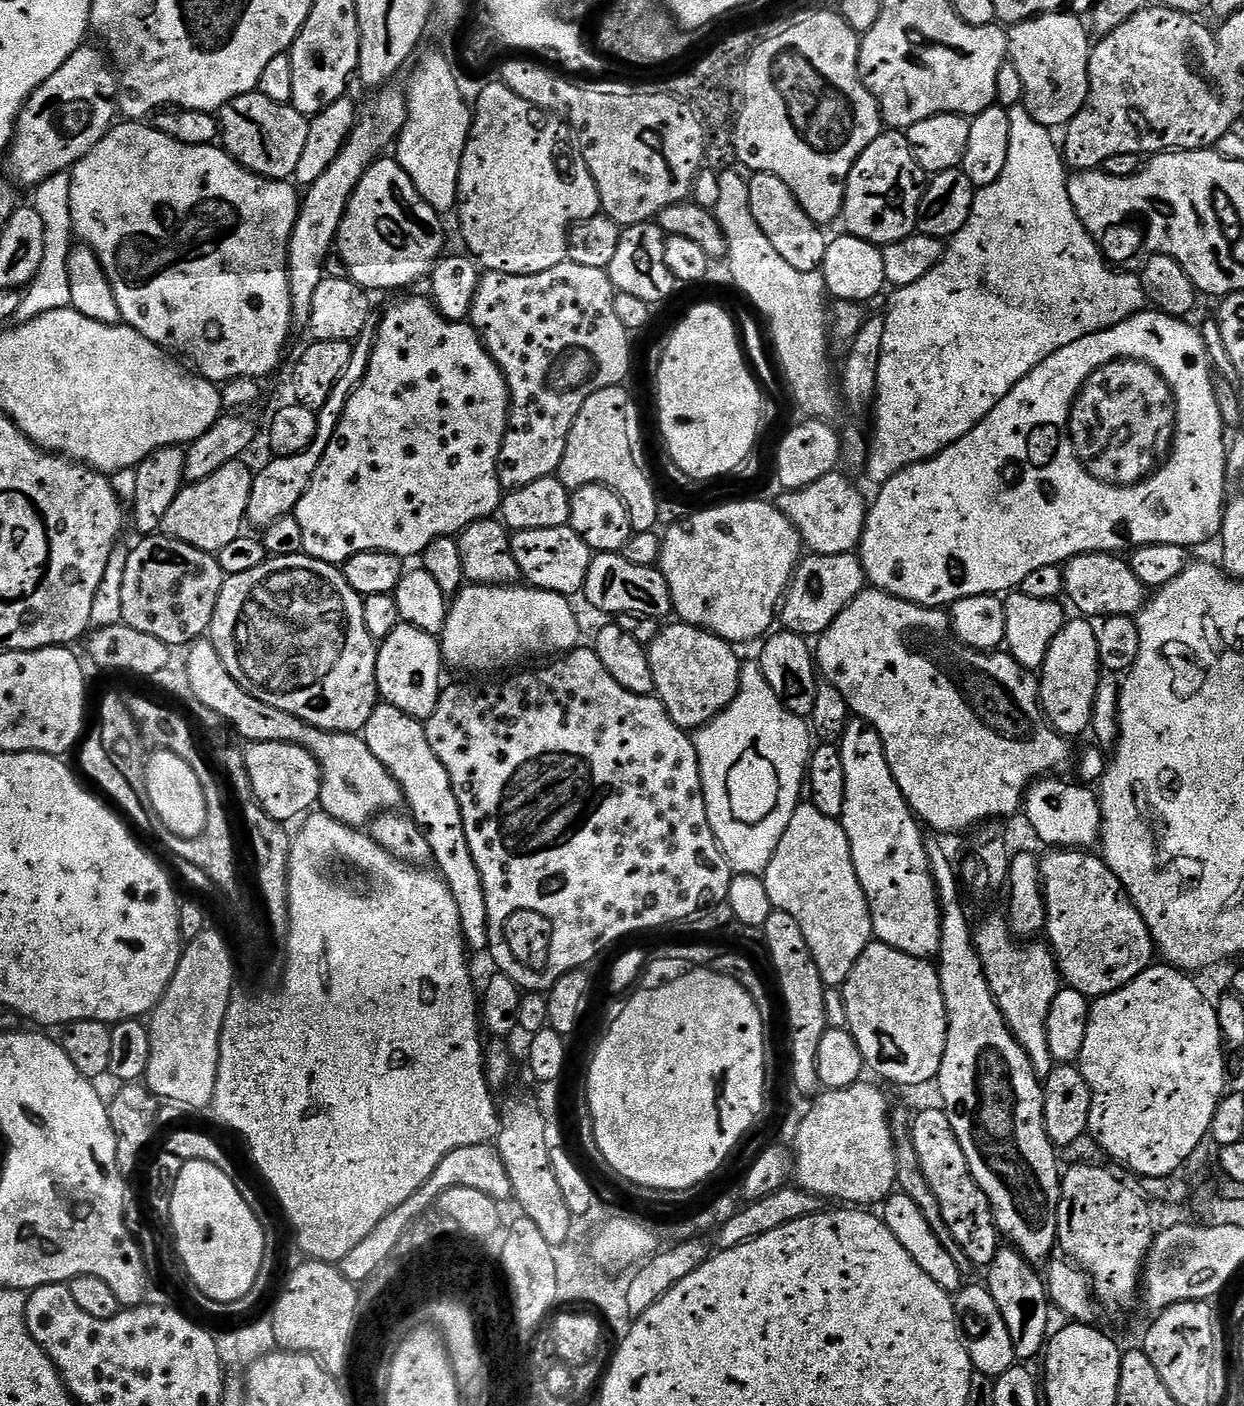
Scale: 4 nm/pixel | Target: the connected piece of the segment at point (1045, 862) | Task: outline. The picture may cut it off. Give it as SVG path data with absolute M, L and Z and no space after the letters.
M1052 850L1047 853L1048 857L1040 860L1040 882L1044 894L1044 905L1046 906L1046 929L1047 943L1050 945L1050 951L1056 957L1056 967L1062 977L1063 983L1069 988L1081 992L1082 995L1089 998L1097 996L1105 996L1111 992L1116 992L1122 986L1129 984L1134 978L1138 978L1138 974L1142 974L1150 967L1154 960L1154 945L1152 935L1148 932L1148 928L1144 925L1144 919L1138 910L1132 904L1132 900L1128 897L1128 893L1124 891L1122 882L1109 869L1099 855L1088 856L1084 850Z

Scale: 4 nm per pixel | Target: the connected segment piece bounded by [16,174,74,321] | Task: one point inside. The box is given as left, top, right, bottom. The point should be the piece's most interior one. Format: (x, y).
(49, 290)

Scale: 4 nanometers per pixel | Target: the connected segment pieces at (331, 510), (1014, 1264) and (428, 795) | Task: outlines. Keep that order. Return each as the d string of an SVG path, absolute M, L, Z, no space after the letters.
M416 296L413 300L404 300L401 304L396 304L384 317L381 318L380 324L375 325L376 341L372 347L370 354L370 366L364 375L364 381L359 384L354 390L354 394L350 398L350 402L346 402L345 412L341 416L341 421L338 422L337 430L334 431L334 436L330 441L330 446L326 448L326 454L322 457L322 462L318 462L318 466L314 470L314 478L310 482L310 486L306 490L306 494L302 494L302 498L298 502L294 515L298 518L298 526L302 526L302 542L304 543L303 555L312 556L316 560L321 560L327 564L335 564L343 566L344 563L354 554L362 554L363 552L385 552L391 556L398 556L401 558L409 558L408 556L419 557L426 550L426 546L430 546L430 542L434 542L443 536L455 537L457 534L464 531L474 522L479 520L487 520L495 517L500 510L500 502L502 499L502 489L500 486L500 479L498 478L498 454L502 450L502 442L504 436L508 432L508 387L506 386L506 378L502 374L502 370L494 362L494 358L484 348L484 343L480 340L480 335L472 327L471 323L465 322L459 324L458 322L450 322L446 319L431 299Z
M1001 1246L994 1254L994 1262L986 1268L986 1287L994 1302L998 1302L998 1311L1006 1322L1006 1330L1010 1330L1010 1342L1014 1342L1014 1354L1020 1362L1028 1362L1024 1360L1032 1360L1035 1356L1037 1359L1043 1353L1050 1335L1050 1301L1046 1280L1032 1268L1035 1268L1033 1261L1027 1260L1019 1250L1011 1246Z
M380 702L366 722L362 739L370 754L374 754L374 758L378 758L378 762L382 762L382 766L386 766L388 773L399 782L407 811L430 846L435 871L447 884L450 894L454 894L454 906L458 906L465 945L473 953L487 953L488 919L482 878L478 874L478 866L474 866L474 858L466 842L462 810L458 806L458 798L454 798L450 774L446 774L446 766L438 762L438 754L430 750L424 724L393 704Z

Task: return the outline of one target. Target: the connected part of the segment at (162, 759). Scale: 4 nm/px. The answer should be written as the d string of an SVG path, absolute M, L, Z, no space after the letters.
M153 751L148 756L148 769L146 770L147 803L154 813L155 819L164 823L164 828L173 837L182 840L198 838L206 830L208 811L206 798L202 794L202 782L194 775L194 770L178 758L173 752Z

